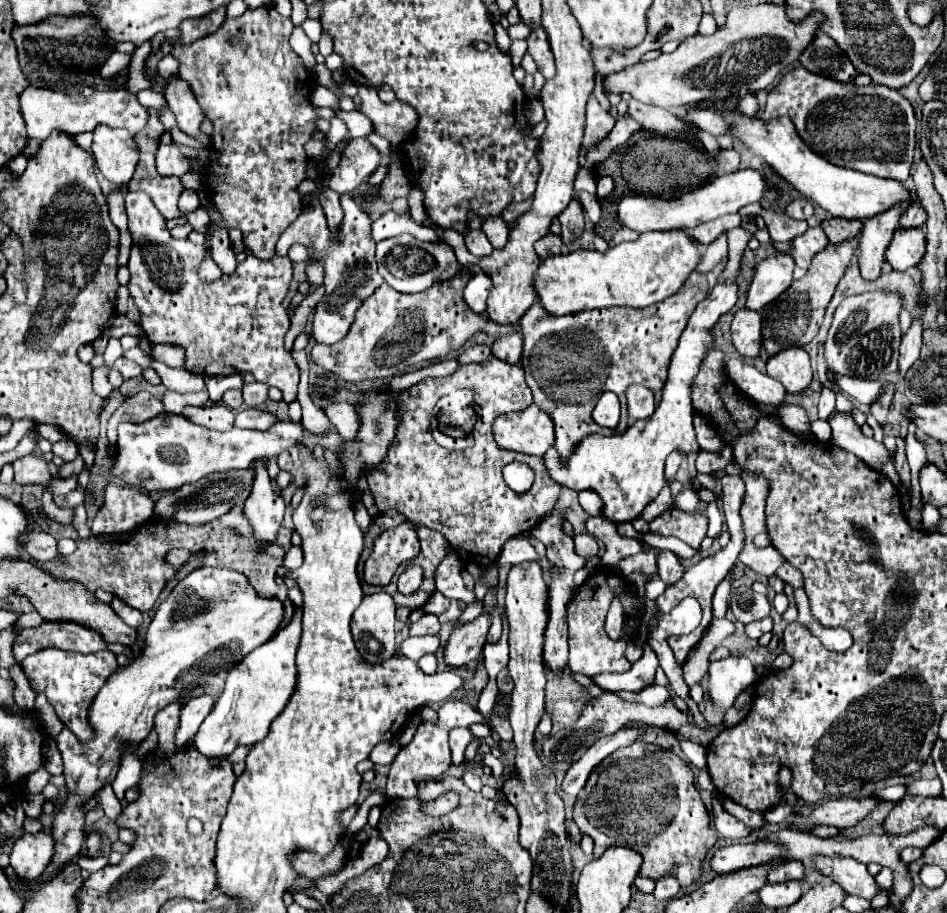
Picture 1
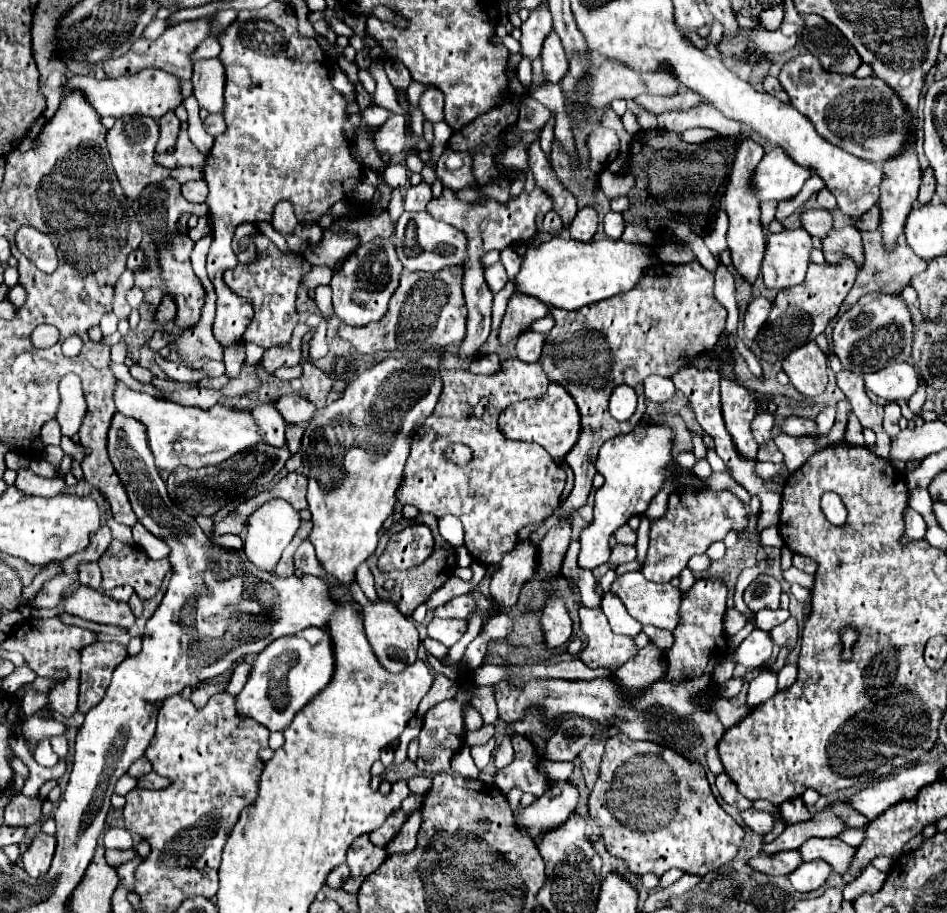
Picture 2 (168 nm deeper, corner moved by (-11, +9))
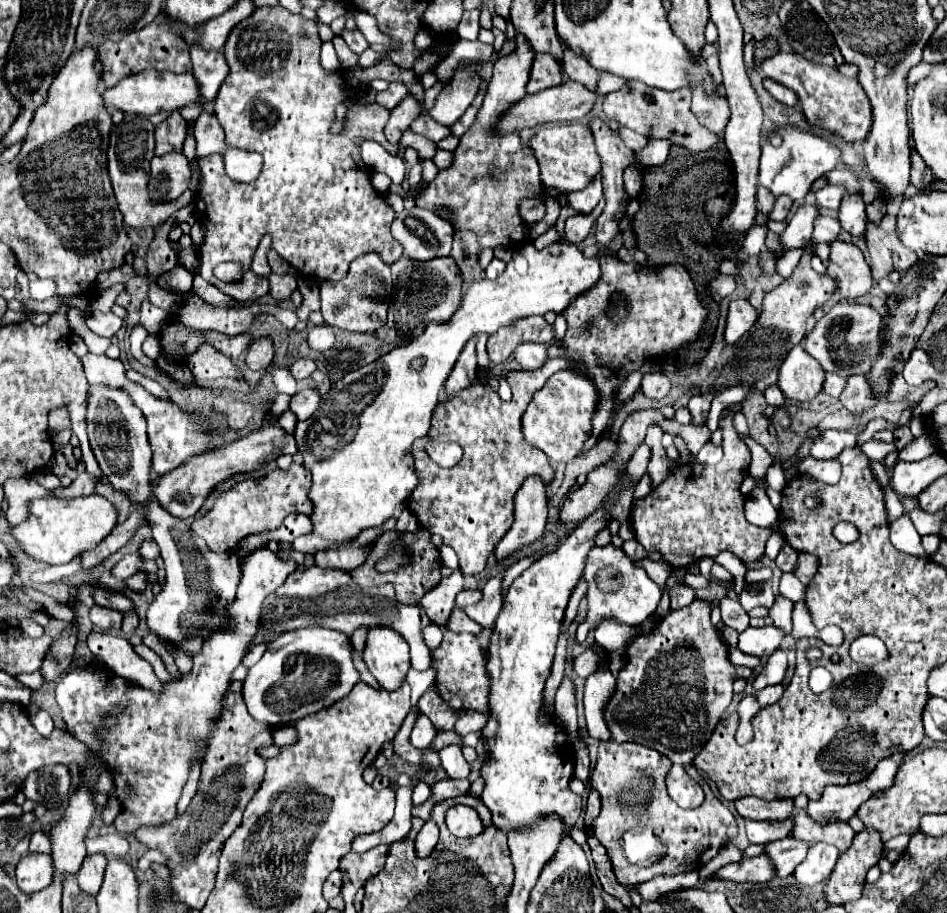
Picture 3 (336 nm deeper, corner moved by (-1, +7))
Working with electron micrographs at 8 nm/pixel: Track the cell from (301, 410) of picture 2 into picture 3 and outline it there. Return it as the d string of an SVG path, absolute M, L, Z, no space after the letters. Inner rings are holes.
M305 388L293 394L289 408L297 414L299 420L307 420L319 408L319 402L321 402L321 396L317 394L317 388Z

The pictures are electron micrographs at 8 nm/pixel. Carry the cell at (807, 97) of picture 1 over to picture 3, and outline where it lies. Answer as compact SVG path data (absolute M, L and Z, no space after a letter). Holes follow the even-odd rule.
M777 52L771 58L765 58L759 64L759 68L767 78L797 92L801 108L803 108L809 124L833 130L847 142L867 138L867 134L871 130L873 114L871 114L869 98L857 80L841 76L837 72L837 68L833 68L833 66L813 64L805 58L801 58L799 54L783 54L783 52Z

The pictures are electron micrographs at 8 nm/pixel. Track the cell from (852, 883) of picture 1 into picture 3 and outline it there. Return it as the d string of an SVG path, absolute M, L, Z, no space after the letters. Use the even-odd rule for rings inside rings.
M783 838L777 842L765 844L765 856L771 858L771 864L775 868L775 876L785 878L785 876L793 874L793 870L805 858L809 848L811 848L811 844L799 842L795 838Z

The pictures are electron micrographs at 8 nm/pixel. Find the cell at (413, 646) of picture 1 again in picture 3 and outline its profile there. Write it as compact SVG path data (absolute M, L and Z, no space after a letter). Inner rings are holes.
M453 610L449 624L447 624L453 632L471 632L471 634L479 634L481 626L477 626L477 622L473 622L463 610Z

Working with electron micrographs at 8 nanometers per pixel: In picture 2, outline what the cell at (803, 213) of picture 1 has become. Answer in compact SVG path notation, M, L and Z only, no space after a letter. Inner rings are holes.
M823 188L823 190L819 190L817 192L817 204L821 206L821 208L825 208L825 210L835 210L837 208L837 202L835 202L835 196L827 190L827 188Z

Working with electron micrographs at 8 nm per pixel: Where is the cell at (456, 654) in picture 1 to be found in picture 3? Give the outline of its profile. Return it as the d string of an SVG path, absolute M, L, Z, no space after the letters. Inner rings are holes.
M537 476L525 478L515 494L515 522L511 530L497 544L497 558L507 558L509 554L521 550L523 546L541 540L547 522L547 496L545 482Z

